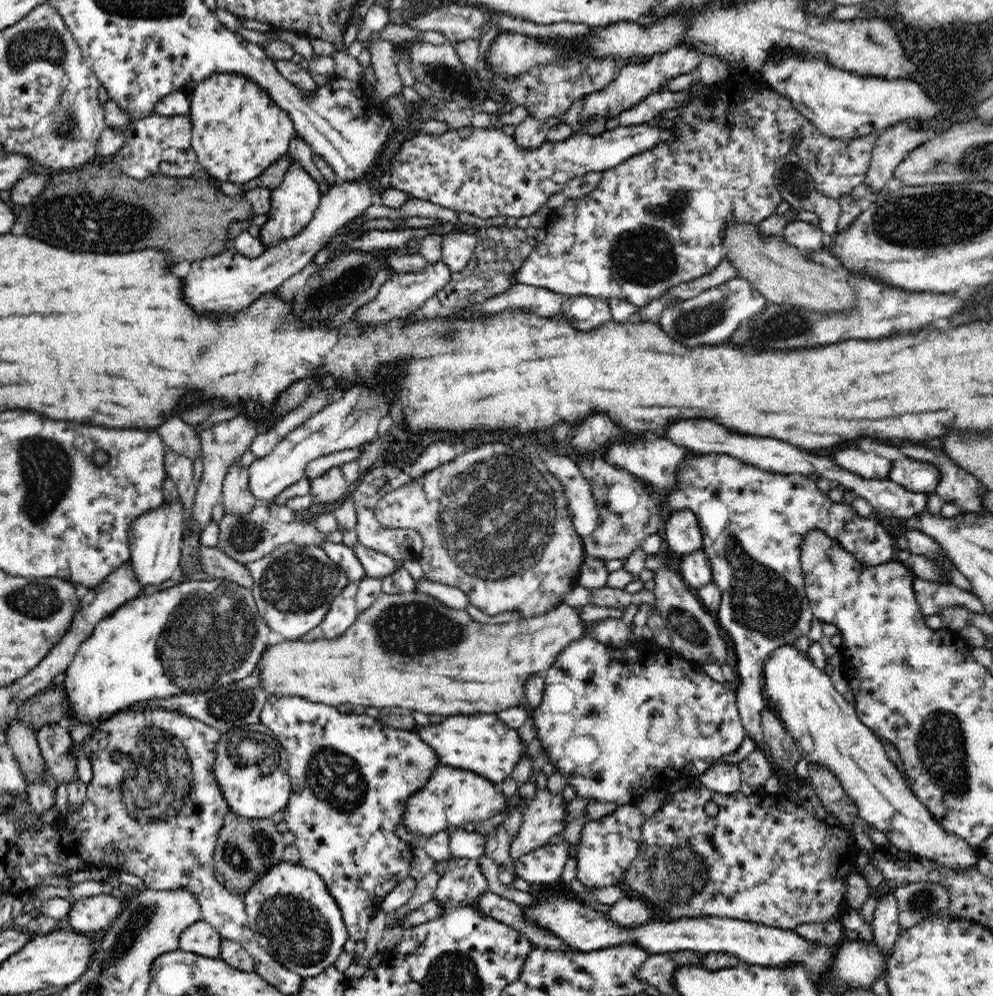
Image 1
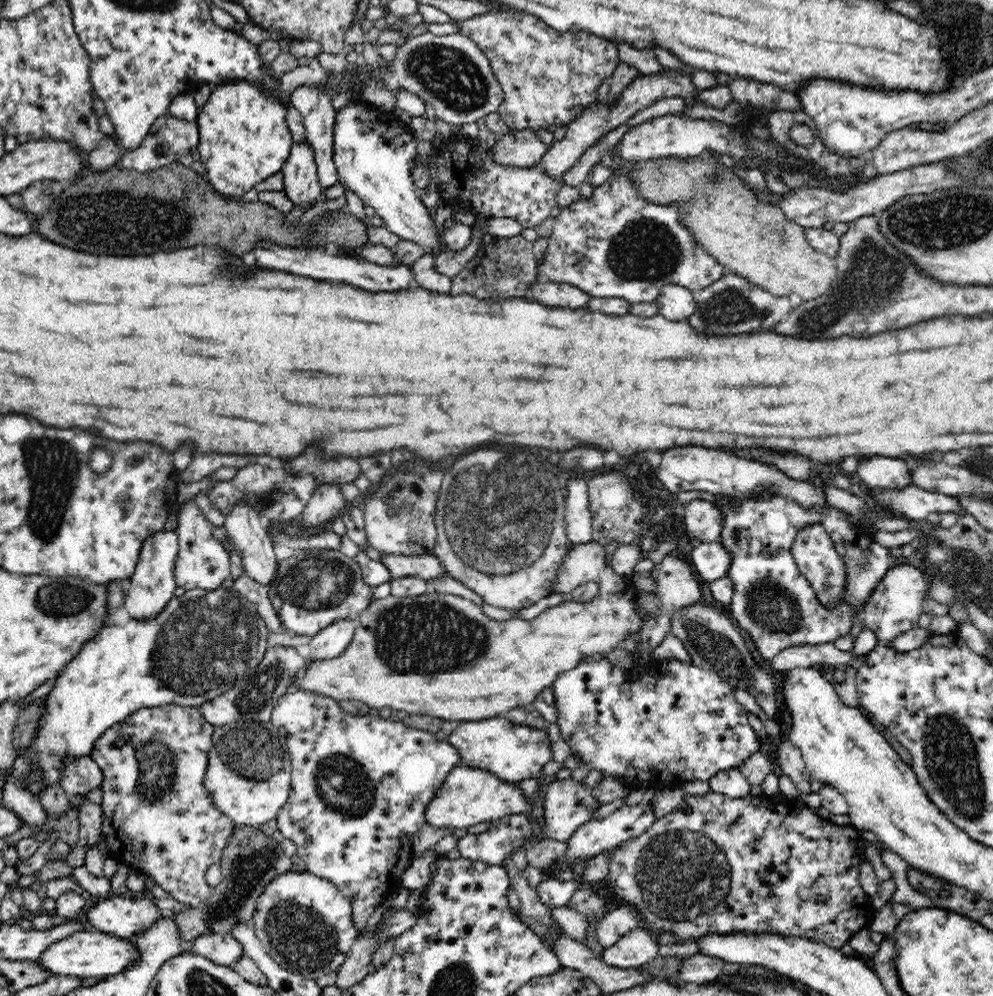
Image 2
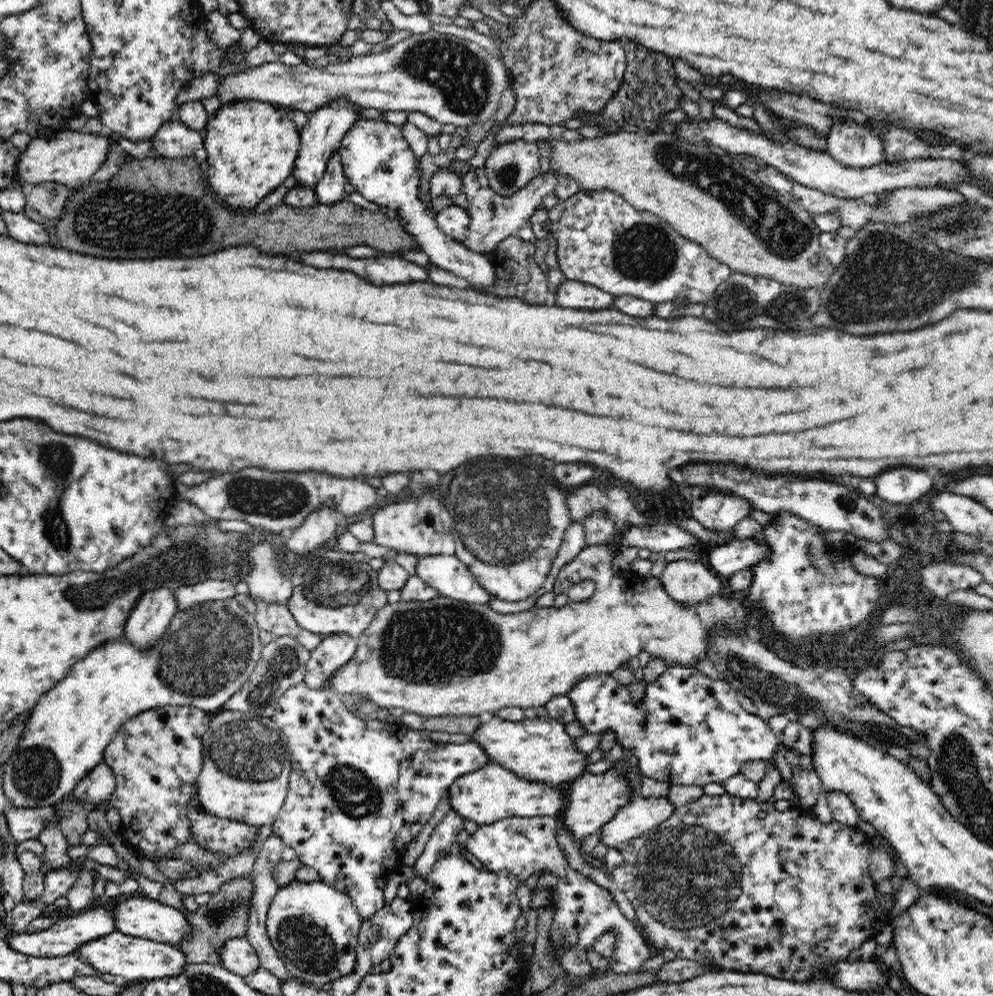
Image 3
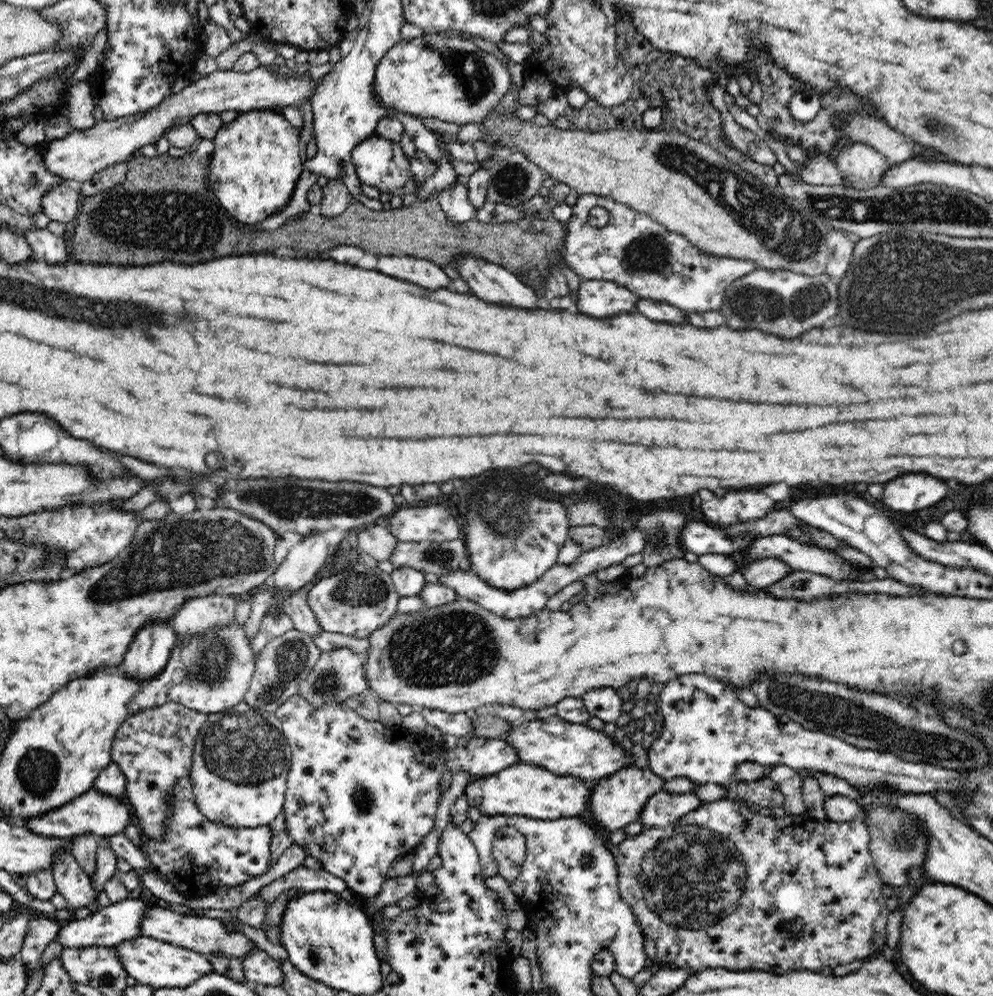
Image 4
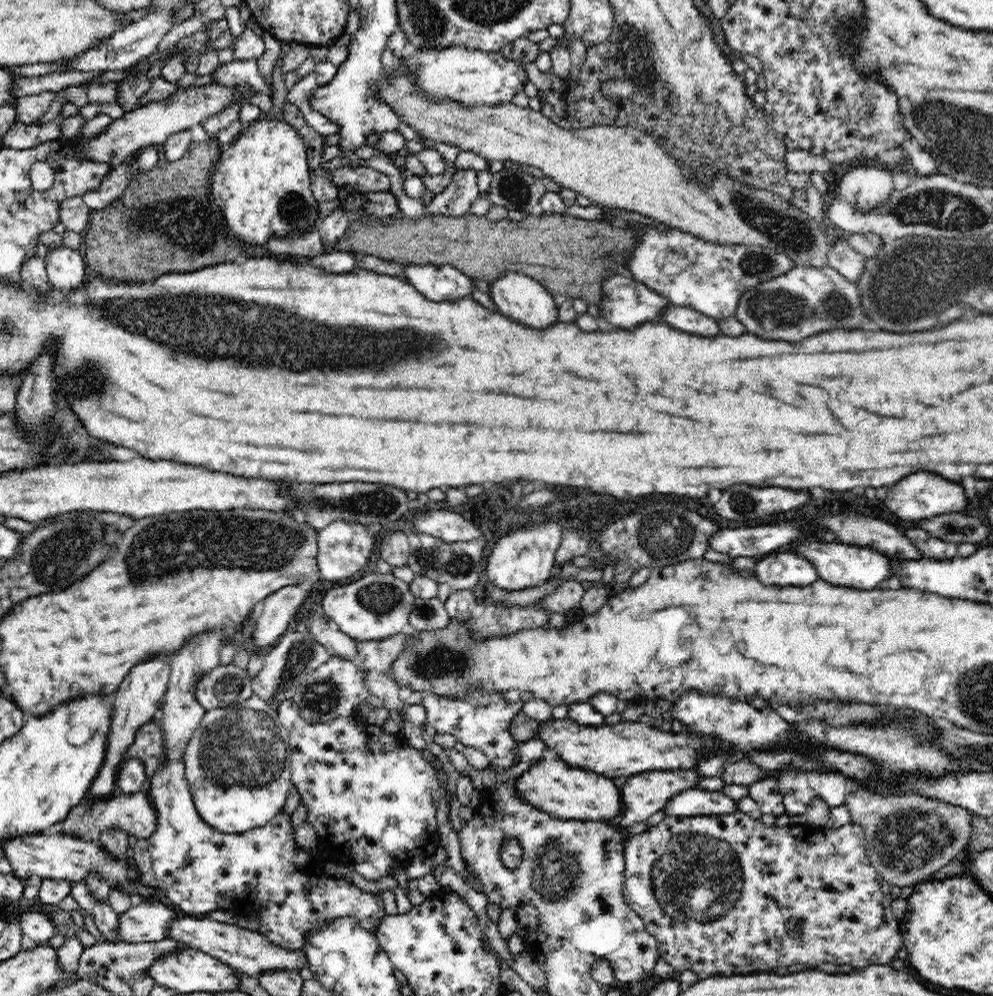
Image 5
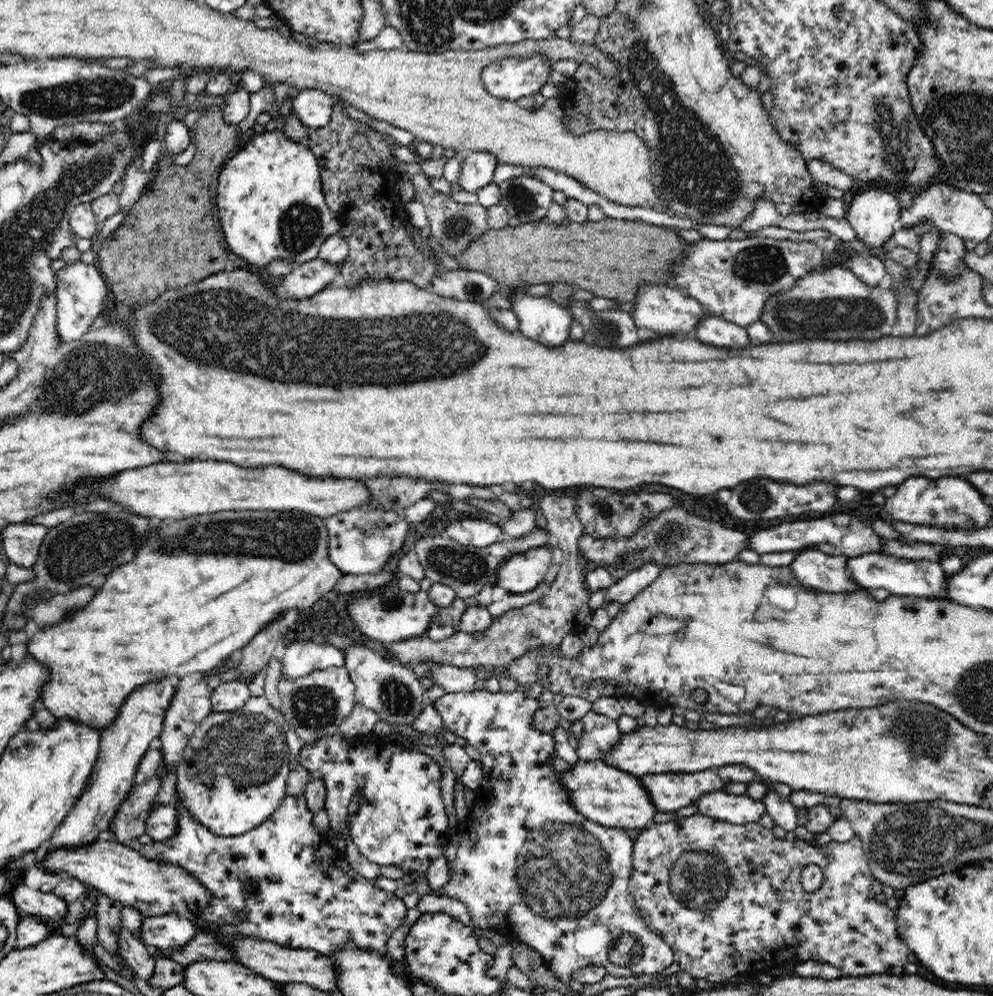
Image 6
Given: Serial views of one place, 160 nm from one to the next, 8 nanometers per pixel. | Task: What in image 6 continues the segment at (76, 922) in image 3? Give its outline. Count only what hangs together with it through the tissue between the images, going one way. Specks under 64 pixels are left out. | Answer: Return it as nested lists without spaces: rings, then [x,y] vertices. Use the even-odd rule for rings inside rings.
[[[164,914],[160,917],[143,917],[139,938],[147,946],[175,949],[185,945],[196,934],[196,928],[186,916]]]

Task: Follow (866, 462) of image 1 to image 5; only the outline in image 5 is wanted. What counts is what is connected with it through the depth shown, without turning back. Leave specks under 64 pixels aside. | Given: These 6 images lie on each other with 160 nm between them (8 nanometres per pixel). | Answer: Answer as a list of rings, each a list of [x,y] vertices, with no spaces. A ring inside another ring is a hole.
[[[916,472],[910,474],[906,478],[902,478],[898,484],[894,484],[890,490],[887,491],[888,496],[883,500],[884,504],[900,518],[904,520],[922,520],[922,518],[929,518],[936,515],[943,515],[946,513],[962,513],[966,510],[966,496],[962,486],[952,484],[936,474],[928,474],[928,472]]]

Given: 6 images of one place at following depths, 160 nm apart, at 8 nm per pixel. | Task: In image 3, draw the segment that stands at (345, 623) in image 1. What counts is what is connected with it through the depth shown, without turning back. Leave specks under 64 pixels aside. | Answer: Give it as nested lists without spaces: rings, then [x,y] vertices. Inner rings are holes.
[[[344,633],[326,635],[316,648],[309,650],[304,683],[311,690],[328,689],[328,679],[354,658],[356,641],[357,638]]]

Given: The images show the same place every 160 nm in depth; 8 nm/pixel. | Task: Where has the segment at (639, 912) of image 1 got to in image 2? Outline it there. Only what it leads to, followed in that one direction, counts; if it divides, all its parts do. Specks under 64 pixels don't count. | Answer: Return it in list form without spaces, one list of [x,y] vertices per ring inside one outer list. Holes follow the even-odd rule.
[[[630,906],[614,908],[607,912],[597,924],[598,942],[605,949],[612,946],[624,934],[643,925],[639,914]]]

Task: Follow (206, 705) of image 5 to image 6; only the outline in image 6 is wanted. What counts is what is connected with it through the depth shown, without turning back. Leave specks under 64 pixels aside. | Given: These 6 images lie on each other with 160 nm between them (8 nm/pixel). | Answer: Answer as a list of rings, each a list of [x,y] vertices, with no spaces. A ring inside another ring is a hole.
[[[235,679],[227,683],[220,683],[210,696],[211,711],[218,713],[236,712],[246,702],[249,702],[250,698],[249,686],[244,681]]]

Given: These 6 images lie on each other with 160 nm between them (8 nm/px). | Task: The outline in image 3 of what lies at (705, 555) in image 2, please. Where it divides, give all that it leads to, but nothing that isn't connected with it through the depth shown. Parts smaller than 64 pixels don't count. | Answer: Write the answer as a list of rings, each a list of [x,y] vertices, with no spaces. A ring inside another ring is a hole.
[[[756,537],[734,539],[725,545],[716,545],[706,555],[709,568],[722,577],[731,577],[735,572],[751,568],[769,555],[770,547]]]

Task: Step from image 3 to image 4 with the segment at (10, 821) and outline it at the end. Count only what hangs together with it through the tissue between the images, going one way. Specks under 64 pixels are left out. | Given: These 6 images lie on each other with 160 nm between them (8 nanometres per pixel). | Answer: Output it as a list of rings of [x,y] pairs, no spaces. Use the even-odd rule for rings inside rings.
[[[92,788],[56,810],[27,818],[25,827],[43,837],[69,838],[86,833],[107,837],[122,833],[123,828],[130,823],[135,824],[133,812],[122,796],[110,796]]]

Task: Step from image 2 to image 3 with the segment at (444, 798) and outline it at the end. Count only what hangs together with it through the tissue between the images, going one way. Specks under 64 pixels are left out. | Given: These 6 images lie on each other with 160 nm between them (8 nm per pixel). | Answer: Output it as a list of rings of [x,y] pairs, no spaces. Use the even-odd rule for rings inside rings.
[[[490,763],[486,767],[462,774],[447,788],[450,806],[464,819],[473,820],[478,825],[488,825],[508,817],[541,817],[559,816],[565,805],[564,785],[550,785],[546,782],[530,782],[516,777],[516,774],[504,769],[502,766]]]

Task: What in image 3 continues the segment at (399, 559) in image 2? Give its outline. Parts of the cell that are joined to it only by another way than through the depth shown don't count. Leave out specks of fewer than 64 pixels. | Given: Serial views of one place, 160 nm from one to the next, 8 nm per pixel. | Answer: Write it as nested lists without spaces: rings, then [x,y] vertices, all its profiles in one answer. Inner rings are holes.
[[[440,553],[418,557],[415,575],[432,585],[440,595],[454,600],[484,605],[494,598],[456,555]]]

